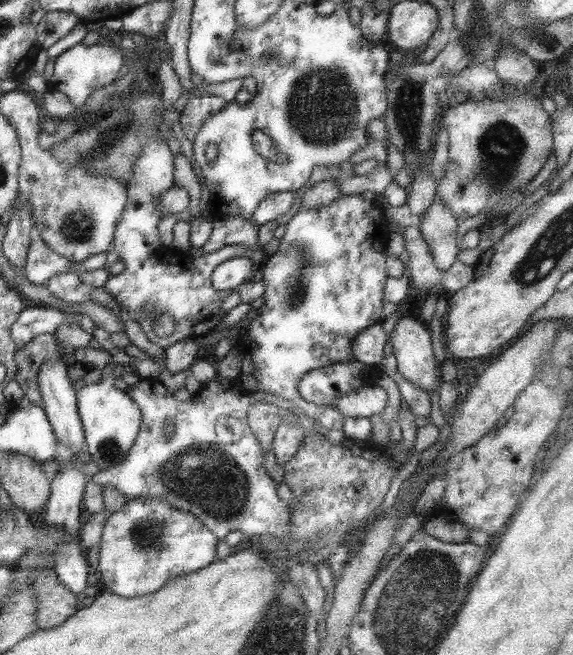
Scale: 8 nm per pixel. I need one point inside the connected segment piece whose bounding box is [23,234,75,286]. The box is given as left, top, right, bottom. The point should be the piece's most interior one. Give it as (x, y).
(42, 264)

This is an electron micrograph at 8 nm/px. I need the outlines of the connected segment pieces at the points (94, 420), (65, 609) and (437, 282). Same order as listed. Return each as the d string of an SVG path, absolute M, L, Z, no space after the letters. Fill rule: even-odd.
M112 364L106 366L101 382L84 385L77 396L78 412L85 432L85 449L91 462L95 462L100 471L115 468L126 459L142 424L139 406L126 391L116 388L116 374L112 368Z
M54 570L35 572L31 579L34 598L37 598L37 610L35 610L37 630L54 628L75 613L77 598L59 582Z
M418 224L407 226L400 231L409 256L406 275L418 290L422 290L420 294L437 289L445 294L455 293L471 281L474 272L471 265L462 264L458 260L448 270L440 270L435 265Z

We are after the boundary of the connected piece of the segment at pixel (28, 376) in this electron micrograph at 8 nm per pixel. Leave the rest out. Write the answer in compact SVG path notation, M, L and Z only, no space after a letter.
M53 335L36 336L22 349L16 350L14 361L18 373L14 380L24 390L25 397L34 404L42 405L38 388L38 371L42 364L62 358L62 348Z

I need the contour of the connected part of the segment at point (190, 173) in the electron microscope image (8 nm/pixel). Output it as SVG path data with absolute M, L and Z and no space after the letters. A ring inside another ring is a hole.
M182 154L174 155L174 185L178 185L186 189L190 197L189 208L184 216L192 221L192 218L206 218L213 220L214 216L209 210L200 209L200 189L199 178L195 175L190 161Z

